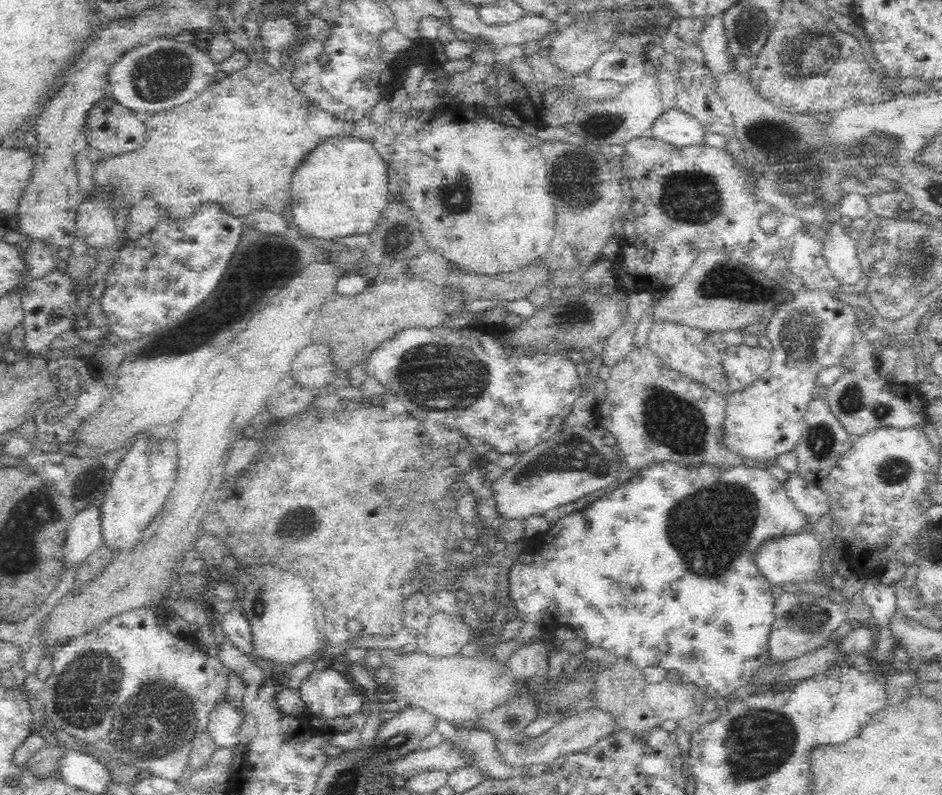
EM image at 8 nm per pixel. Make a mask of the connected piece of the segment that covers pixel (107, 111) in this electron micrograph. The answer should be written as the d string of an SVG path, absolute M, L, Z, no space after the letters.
M109 97L99 101L86 119L88 154L94 157L120 156L145 148L149 143L149 128L143 117Z

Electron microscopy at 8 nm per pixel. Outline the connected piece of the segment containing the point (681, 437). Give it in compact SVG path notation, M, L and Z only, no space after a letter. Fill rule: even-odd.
M642 340L624 357L623 362L611 369L610 378L606 380L606 396L598 401L586 401L582 413L615 446L625 475L658 462L695 468L712 465L722 469L732 469L738 464L740 467L768 469L775 463L790 463L789 458L769 460L744 457L724 445L724 424L729 406L727 396L677 370L666 368Z

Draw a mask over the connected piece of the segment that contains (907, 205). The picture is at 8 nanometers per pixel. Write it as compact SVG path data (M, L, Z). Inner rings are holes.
M887 186L887 191L868 194L866 197L872 216L896 219L906 223L926 218L913 203L913 198L899 187Z

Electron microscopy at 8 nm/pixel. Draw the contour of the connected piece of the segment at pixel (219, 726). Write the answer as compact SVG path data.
M232 695L226 706L218 707L218 710L210 714L207 730L212 733L219 747L233 748L240 744L238 732L240 732L240 725L245 715L238 695Z

